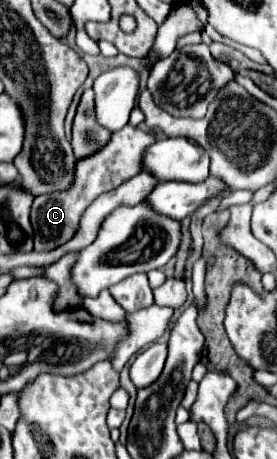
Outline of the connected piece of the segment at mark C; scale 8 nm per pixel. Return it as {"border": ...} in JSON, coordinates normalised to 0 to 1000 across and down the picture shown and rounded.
{"border":[[[455,272],[433,285],[404,290],[397,312],[383,312],[368,329],[318,338],[310,346],[282,346],[267,364],[267,399],[253,403],[253,416],[195,416],[181,425],[137,425],[123,434],[108,464],[108,481],[123,495],[123,542],[159,547],[238,529],[274,508],[289,468],[354,425],[426,407],[433,399],[513,373],[513,333],[556,307],[563,307],[556,290],[520,290],[498,277]]]}

